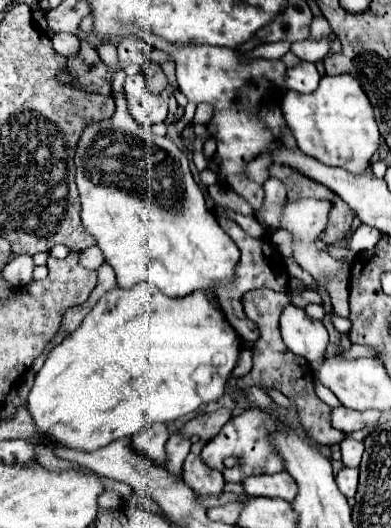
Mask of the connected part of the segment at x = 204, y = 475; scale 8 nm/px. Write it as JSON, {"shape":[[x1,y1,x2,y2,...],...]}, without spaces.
{"shape":[[195,441,191,445,191,451,183,463,183,481,193,489,197,497,207,497,207,495,219,497,223,493,225,481,223,481,221,471,209,469,203,465,201,461,203,445,205,441]]}

